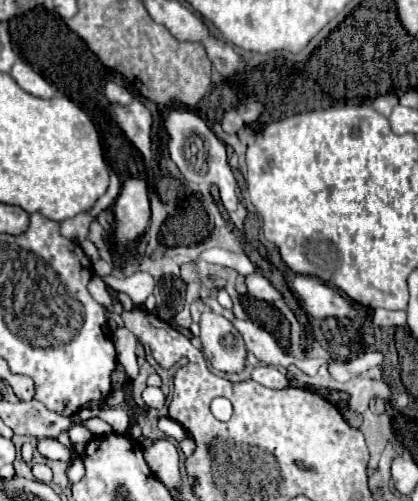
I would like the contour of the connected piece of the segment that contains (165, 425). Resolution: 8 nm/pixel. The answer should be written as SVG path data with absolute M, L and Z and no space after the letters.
M162 417L160 423L158 423L158 429L164 431L168 437L172 437L172 439L176 439L176 441L184 441L184 439L188 437L186 429L184 429L180 423L176 423L174 419L170 419L170 417Z

